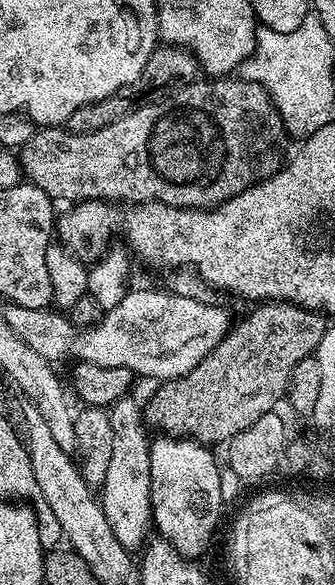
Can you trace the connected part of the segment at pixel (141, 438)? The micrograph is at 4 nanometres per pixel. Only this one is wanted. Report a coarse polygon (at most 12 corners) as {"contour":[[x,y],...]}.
{"contour":[[133,395],[108,406],[99,500],[137,551],[153,525],[151,433]]}

